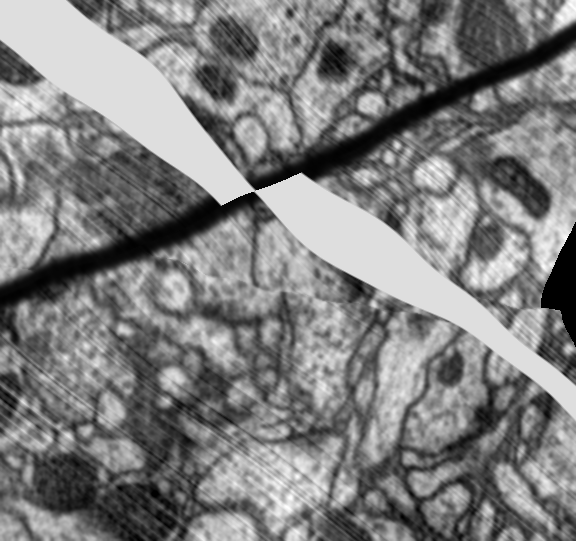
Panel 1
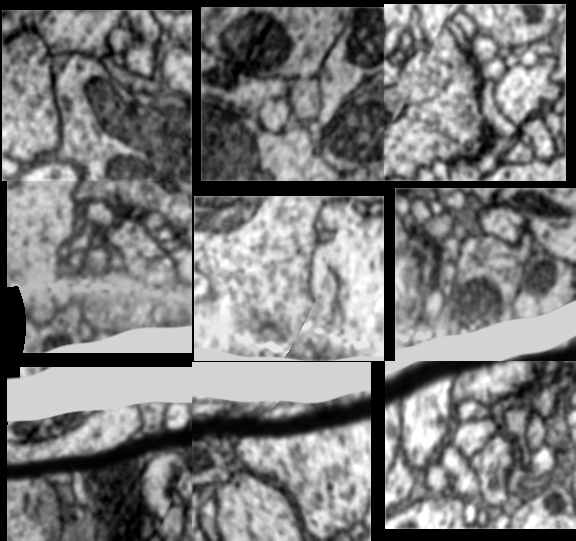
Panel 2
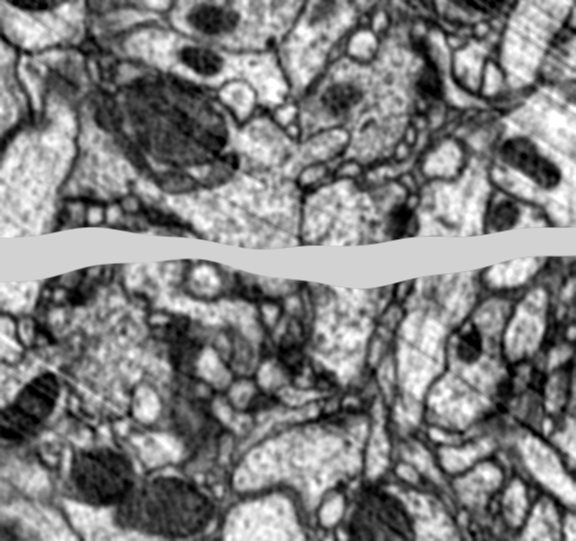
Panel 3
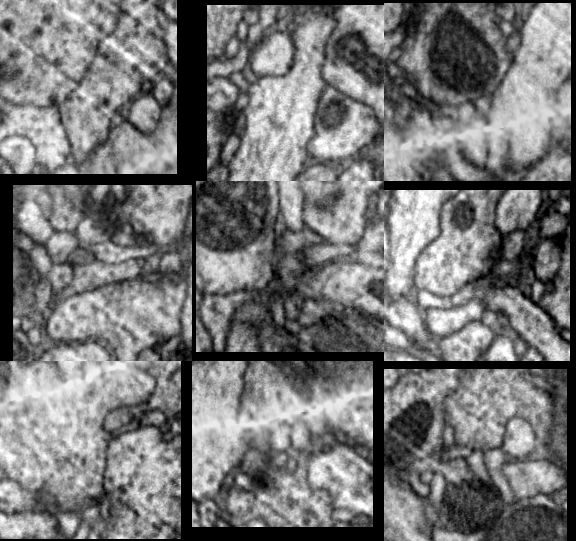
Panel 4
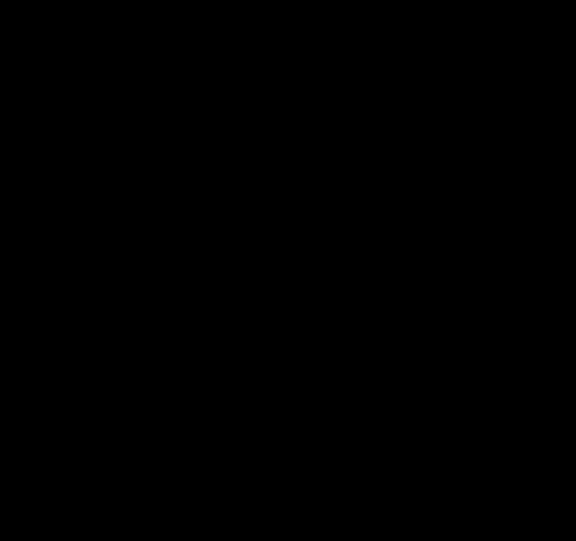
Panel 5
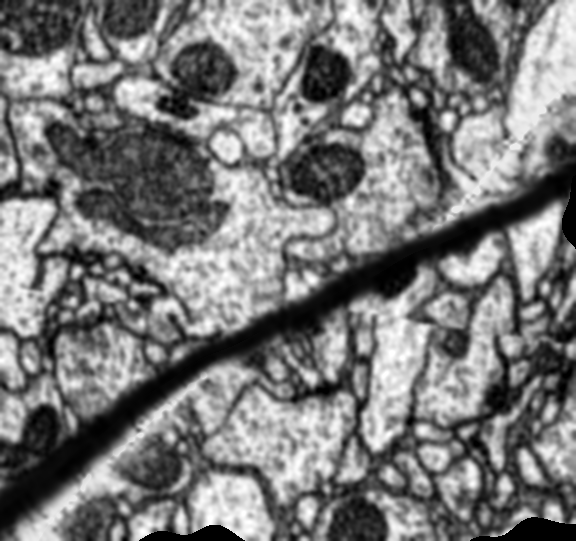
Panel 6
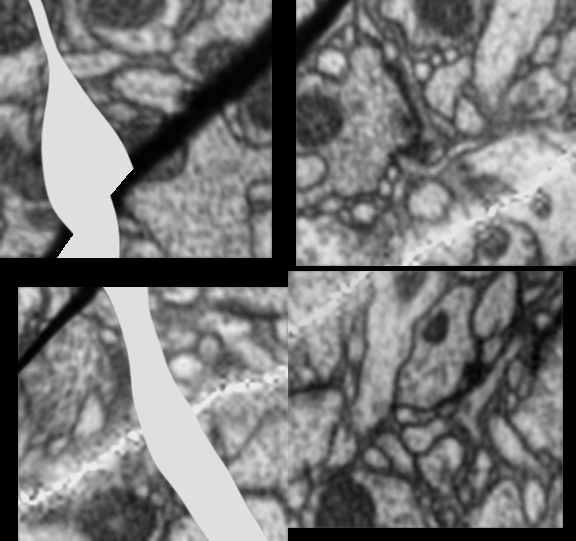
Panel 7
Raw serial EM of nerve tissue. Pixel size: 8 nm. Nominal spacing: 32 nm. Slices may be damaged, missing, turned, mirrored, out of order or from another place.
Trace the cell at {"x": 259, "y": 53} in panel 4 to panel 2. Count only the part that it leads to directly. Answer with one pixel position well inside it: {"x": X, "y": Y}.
{"x": 504, "y": 221}

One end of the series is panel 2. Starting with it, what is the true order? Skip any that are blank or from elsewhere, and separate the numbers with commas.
2, 6, 7, 1, 3, 4

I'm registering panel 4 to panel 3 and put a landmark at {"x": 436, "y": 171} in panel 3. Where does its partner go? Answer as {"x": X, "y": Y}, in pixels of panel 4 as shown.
{"x": 267, "y": 69}

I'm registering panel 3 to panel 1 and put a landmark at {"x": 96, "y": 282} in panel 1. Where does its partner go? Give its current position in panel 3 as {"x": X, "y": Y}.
{"x": 126, "y": 284}

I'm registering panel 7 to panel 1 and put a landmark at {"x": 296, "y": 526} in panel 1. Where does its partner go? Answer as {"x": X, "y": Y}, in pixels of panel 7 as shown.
{"x": 296, "y": 480}

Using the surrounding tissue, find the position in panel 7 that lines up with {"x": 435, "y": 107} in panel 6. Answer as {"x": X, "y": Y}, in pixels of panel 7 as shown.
{"x": 408, "y": 58}

